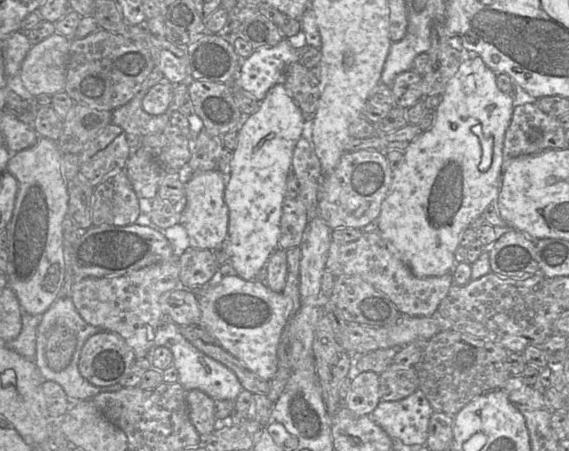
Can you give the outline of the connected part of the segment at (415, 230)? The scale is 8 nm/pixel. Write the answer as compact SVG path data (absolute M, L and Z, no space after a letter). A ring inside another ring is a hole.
M472 56L470 59L462 63L457 73L450 79L445 91L441 95L440 103L435 109L436 117L434 124L429 129L424 130L415 140L410 142L403 152L404 155L401 163L393 170L392 182L387 196L381 205L381 211L378 217L378 231L389 249L402 261L404 261L410 268L411 272L418 278L439 277L450 273L456 265L455 251L460 246L462 233L469 228L469 225L474 219L484 213L489 205L496 204L496 200L501 189L503 171L505 169L503 156L504 137L511 122L514 109L514 95L502 92L497 87L496 77L497 73L490 69L479 56ZM476 124L481 124L484 133L488 136L488 139L492 139L492 161L489 168L483 172L478 168L482 156L480 140L471 130L471 128Z

